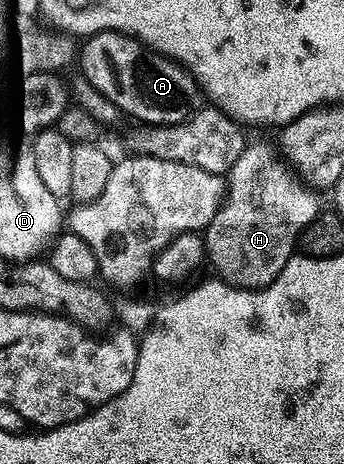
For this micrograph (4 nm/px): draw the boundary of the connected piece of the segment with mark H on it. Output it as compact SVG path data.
M245 144L242 155L238 155L238 163L234 163L234 167L226 174L226 200L221 205L220 210L216 213L214 219L208 224L208 228L203 230L204 247L206 250L206 261L209 266L216 268L215 276L219 280L224 281L228 285L235 285L238 289L264 289L270 283L274 283L274 279L278 279L278 275L282 271L282 267L286 267L286 263L297 252L297 238L300 233L316 218L321 216L320 201L315 192L309 189L304 183L297 179L296 175L288 168L287 164L281 159L275 148L272 149L268 145L252 145Z

